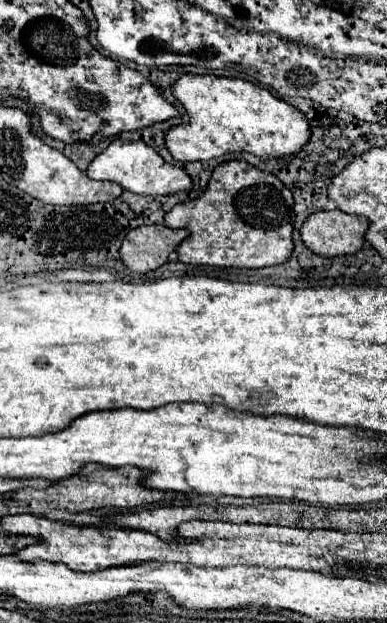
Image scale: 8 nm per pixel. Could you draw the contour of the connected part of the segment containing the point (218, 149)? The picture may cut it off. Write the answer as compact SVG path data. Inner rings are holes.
M183 75L173 85L173 95L183 103L187 113L191 115L189 123L177 125L167 133L167 147L175 161L209 161L221 157L225 153L253 153L261 159L279 159L287 155L295 155L311 137L311 127L305 115L293 105L285 103L279 97L273 97L265 87L253 85L243 79L229 77L213 77L213 75Z

